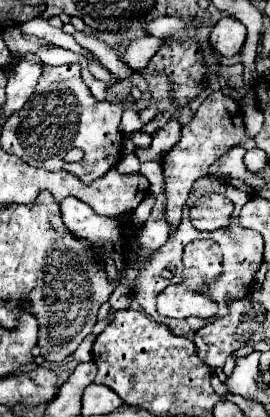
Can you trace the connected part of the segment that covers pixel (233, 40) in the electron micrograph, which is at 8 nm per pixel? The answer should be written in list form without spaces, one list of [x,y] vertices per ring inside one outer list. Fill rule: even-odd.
[[[222,17],[210,33],[212,49],[224,57],[236,55],[242,49],[244,39],[246,39],[246,27],[234,17]]]

